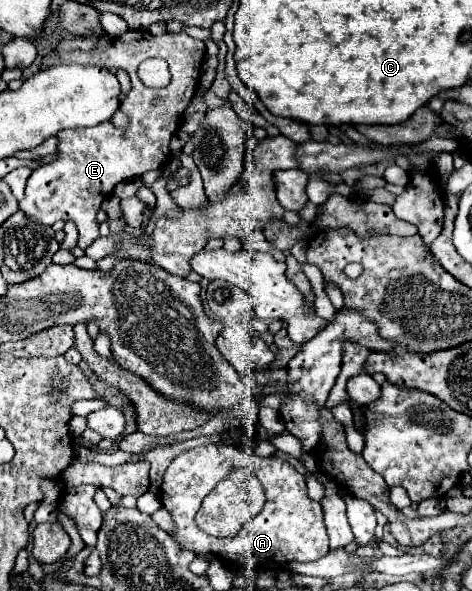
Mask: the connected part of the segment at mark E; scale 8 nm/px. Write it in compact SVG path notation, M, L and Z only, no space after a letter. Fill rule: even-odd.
M130 31L112 41L112 45L104 53L92 51L72 51L60 53L58 59L42 59L40 69L60 63L86 63L86 65L102 65L102 67L122 67L128 71L132 79L132 91L120 103L120 109L130 117L128 129L116 129L110 121L100 123L96 127L80 127L80 129L64 129L58 133L58 153L60 157L40 169L32 171L26 183L26 195L20 201L20 209L42 225L54 225L58 219L72 219L78 227L77 246L82 249L90 247L94 239L100 237L98 221L96 221L96 203L100 203L110 195L110 191L128 179L142 177L150 169L160 169L162 163L170 157L170 139L178 129L184 109L192 101L198 81L200 81L200 65L204 59L206 45L198 39L188 37L186 33L164 33L160 37L148 31ZM160 57L168 63L172 71L172 81L164 89L150 89L138 79L138 65L144 59ZM160 97L160 105L152 105L152 99Z

